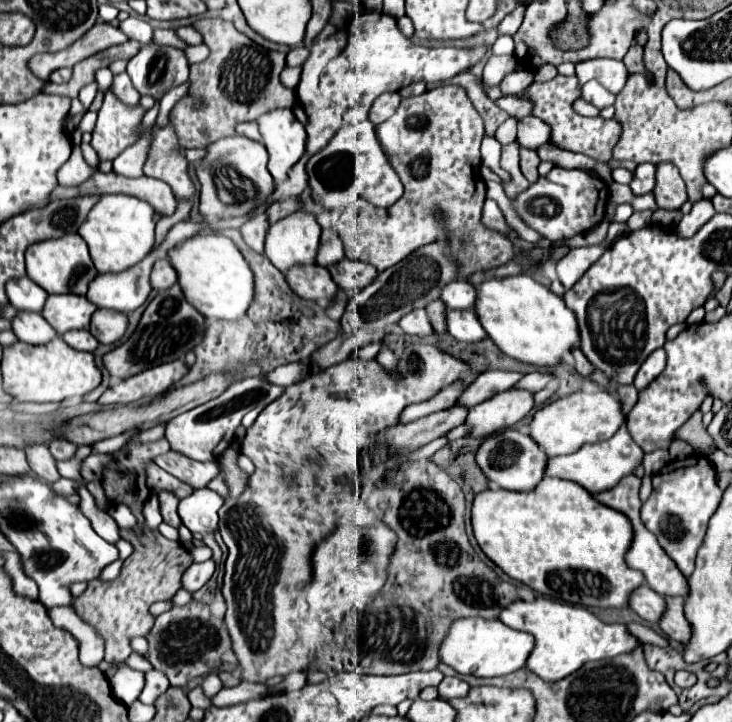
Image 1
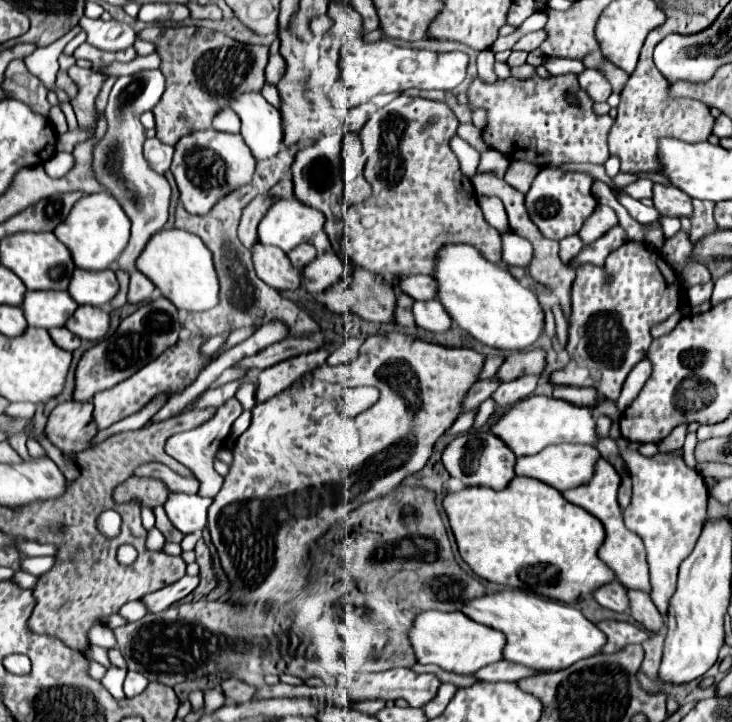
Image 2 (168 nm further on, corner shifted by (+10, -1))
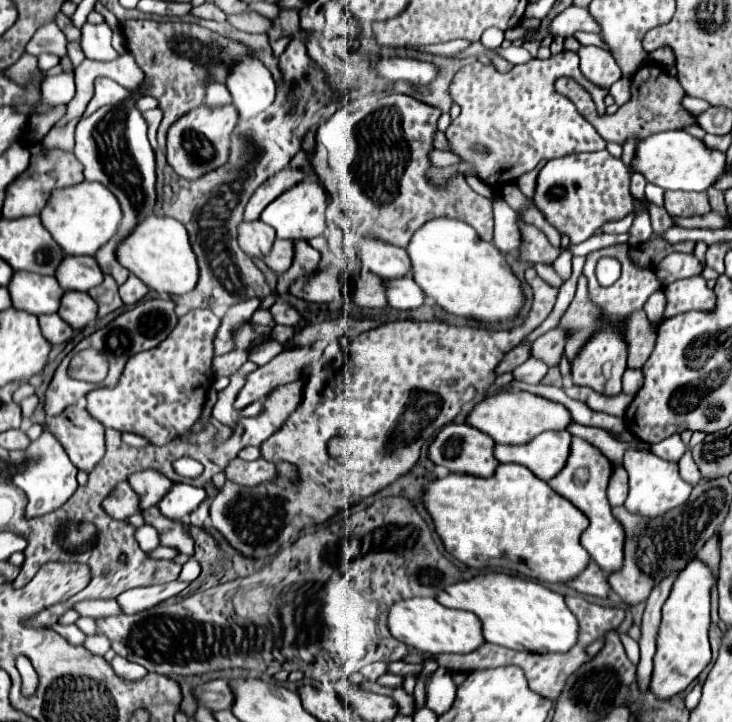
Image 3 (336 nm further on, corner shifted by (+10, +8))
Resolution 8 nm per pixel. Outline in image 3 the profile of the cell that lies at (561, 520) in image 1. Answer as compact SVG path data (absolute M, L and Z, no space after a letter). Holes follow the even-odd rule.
M498 465L488 479L474 475L448 473L442 479L434 479L424 485L422 505L434 521L434 529L444 543L444 549L474 569L506 571L510 569L526 579L542 583L566 583L572 581L590 561L588 551L580 545L580 535L588 527L588 519L580 509L572 507L562 495L552 491L548 483L540 481L530 469L522 465Z

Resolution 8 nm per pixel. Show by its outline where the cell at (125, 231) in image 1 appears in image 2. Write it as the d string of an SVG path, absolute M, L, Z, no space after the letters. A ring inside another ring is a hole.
M88 194L74 204L68 218L54 230L54 234L70 248L78 268L100 272L112 268L120 258L120 252L124 252L124 248L128 246L130 220L112 194Z

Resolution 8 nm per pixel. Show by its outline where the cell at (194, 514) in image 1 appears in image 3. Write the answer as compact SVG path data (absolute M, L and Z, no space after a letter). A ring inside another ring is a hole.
M174 483L172 491L160 499L158 509L164 517L176 519L182 515L190 515L202 501L206 499L206 491L200 487L192 487L186 483Z

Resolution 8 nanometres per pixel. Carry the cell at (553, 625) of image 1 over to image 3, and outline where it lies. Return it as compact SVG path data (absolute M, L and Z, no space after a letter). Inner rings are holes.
M488 571L446 587L440 591L440 595L436 595L436 601L450 609L472 611L482 621L484 639L500 647L532 653L564 653L576 645L576 617L568 611L568 607L564 607L562 595L550 591L538 581L526 581L518 575Z

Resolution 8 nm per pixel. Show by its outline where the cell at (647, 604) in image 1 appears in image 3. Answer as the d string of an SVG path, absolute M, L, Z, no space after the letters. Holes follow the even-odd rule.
M590 561L588 567L566 585L576 589L582 595L594 595L594 597L608 597L608 591L610 591L606 573L594 561Z

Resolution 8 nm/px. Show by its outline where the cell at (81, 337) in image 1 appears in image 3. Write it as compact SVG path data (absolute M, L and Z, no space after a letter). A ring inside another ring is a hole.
M52 313L52 315L40 315L38 317L38 323L40 323L40 329L42 329L42 335L48 343L52 345L60 345L60 343L66 343L70 341L72 337L72 327L68 323L64 323L60 319L58 313Z

